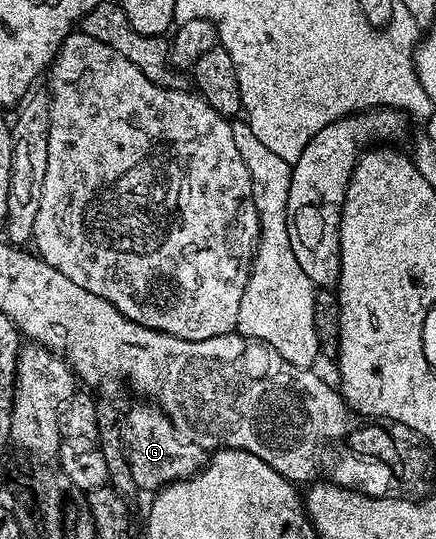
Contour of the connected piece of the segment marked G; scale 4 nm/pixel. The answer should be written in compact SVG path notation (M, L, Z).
M153 405L135 407L127 415L125 423L120 426L123 450L129 463L130 474L138 490L145 489L149 493L158 492L175 480L186 476L188 447L181 442L180 430L172 423L161 409Z

